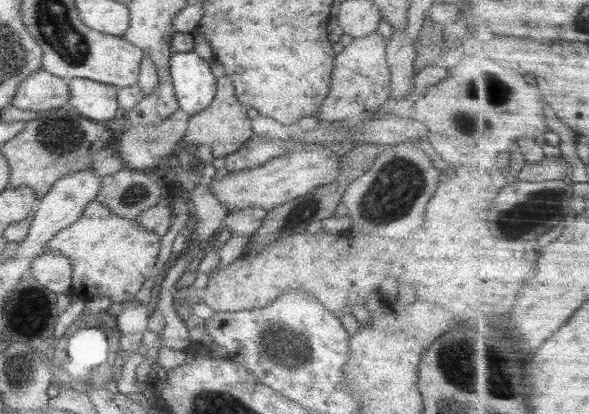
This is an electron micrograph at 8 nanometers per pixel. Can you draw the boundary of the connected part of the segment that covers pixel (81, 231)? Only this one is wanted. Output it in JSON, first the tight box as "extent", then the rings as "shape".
{"extent":[43,199,160,308],"shape":[[[95,199],[83,208],[83,214],[73,222],[73,225],[60,229],[51,240],[43,245],[43,253],[59,253],[70,259],[74,295],[86,302],[102,295],[111,301],[112,306],[119,308],[125,302],[134,302],[136,293],[141,289],[143,282],[156,273],[155,263],[159,255],[160,240],[153,230],[139,226],[139,223],[133,219],[117,216],[115,212],[111,212],[109,206]]]}

